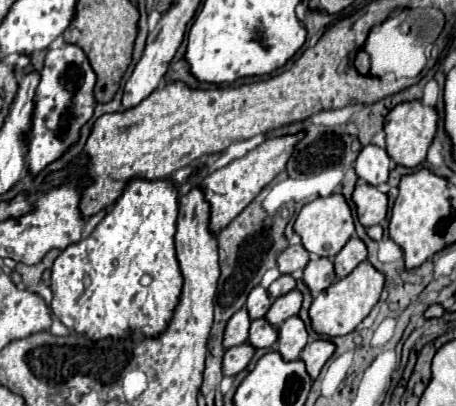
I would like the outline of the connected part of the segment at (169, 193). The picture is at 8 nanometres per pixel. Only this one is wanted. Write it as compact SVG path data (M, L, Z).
M132 179L112 211L96 225L88 239L64 249L52 265L50 287L54 293L52 311L54 315L74 333L84 335L90 341L106 337L124 339L126 335L140 333L144 337L160 337L180 301L182 275L176 263L174 233L178 217L178 191L168 179L144 181Z

